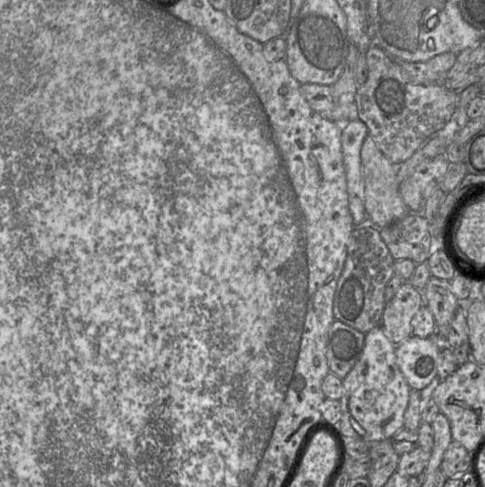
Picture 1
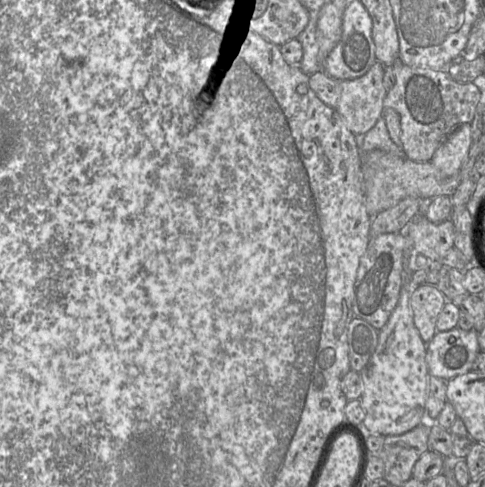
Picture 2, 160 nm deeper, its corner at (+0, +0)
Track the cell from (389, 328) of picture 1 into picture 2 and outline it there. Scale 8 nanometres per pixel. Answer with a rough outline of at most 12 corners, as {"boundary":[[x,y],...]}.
{"boundary":[[422,284],[410,296],[414,324],[428,343],[448,300]]}

